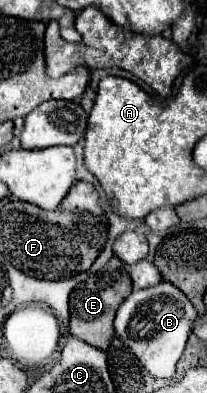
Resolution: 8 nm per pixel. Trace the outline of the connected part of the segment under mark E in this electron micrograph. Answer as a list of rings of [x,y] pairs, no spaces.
[[[113,256],[99,274],[89,276],[81,286],[75,288],[75,294],[71,294],[69,332],[99,350],[107,350],[115,334],[113,330],[115,312],[129,294],[131,294],[131,278],[127,274],[127,268],[117,256]]]

